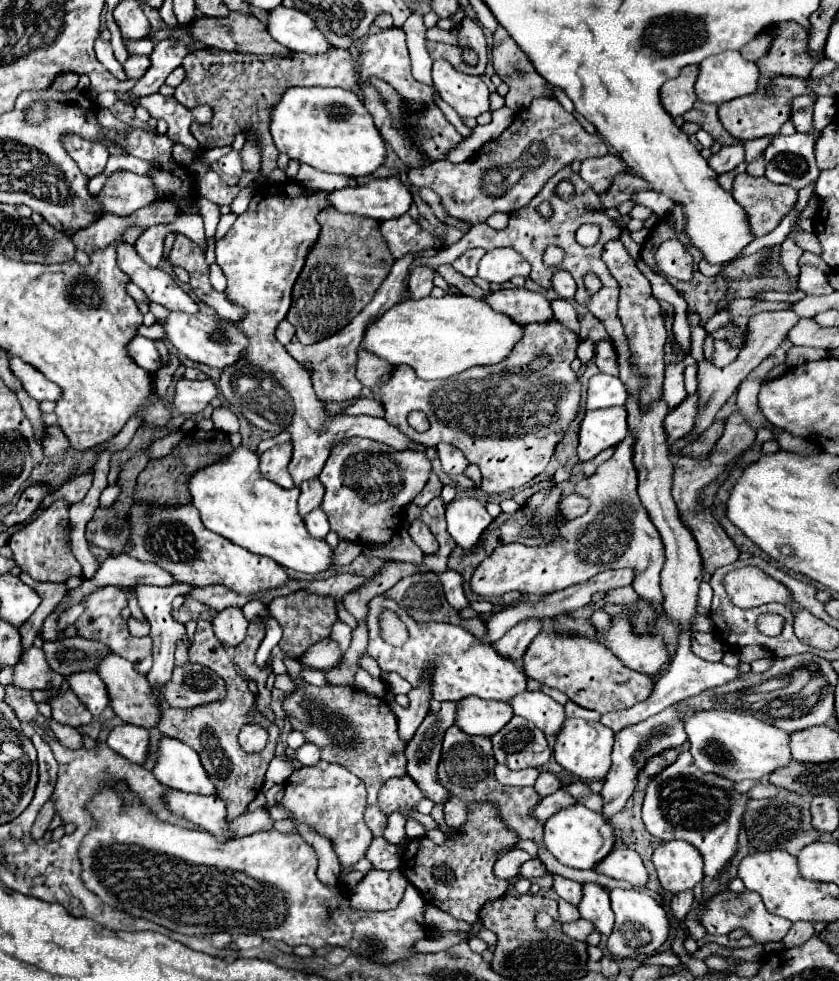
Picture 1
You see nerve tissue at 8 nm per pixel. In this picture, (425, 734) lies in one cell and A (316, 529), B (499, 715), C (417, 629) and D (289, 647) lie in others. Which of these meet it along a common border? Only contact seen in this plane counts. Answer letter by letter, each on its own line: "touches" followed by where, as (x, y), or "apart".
A: apart
B: touches (455, 713)
C: touches (449, 700)
D: apart

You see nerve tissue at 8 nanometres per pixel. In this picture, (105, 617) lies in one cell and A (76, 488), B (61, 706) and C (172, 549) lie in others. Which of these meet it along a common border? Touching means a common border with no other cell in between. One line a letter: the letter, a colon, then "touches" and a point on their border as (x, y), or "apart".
A: apart
B: apart
C: apart

